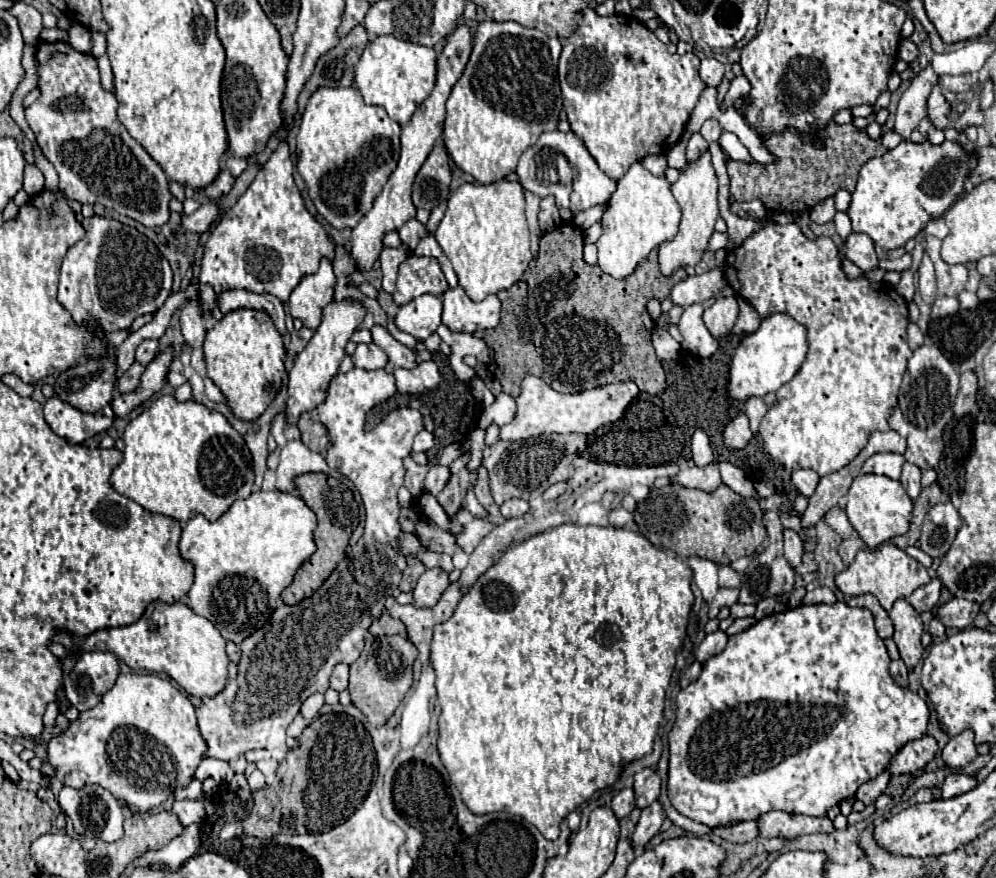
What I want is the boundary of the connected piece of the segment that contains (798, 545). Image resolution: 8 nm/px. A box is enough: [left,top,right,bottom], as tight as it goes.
[785,530,803,568]

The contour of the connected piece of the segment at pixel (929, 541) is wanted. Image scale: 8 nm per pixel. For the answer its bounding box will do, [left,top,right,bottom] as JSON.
[921,502,961,558]

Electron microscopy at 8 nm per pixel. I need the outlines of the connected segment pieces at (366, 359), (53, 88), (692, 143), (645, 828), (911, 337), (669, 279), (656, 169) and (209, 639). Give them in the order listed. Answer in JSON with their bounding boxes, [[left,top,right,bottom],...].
[[351,342,387,370],[25,42,173,228],[687,134,707,160],[633,802,665,854],[907,322,923,350],[475,224,687,396],[641,156,667,176],[83,602,229,698]]

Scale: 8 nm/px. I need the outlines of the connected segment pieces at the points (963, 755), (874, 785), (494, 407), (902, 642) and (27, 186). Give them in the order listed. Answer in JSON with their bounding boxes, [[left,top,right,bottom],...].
[[943,730,977,770],[855,770,891,804],[479,392,515,430],[889,598,923,670],[23,166,43,198]]

